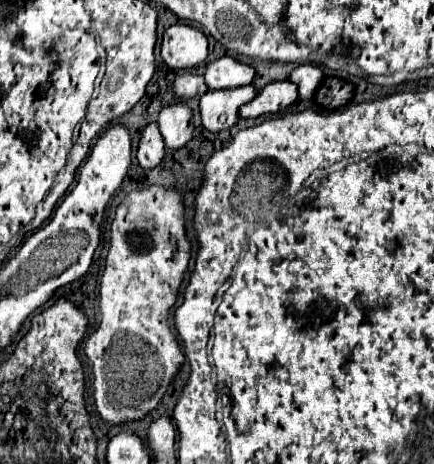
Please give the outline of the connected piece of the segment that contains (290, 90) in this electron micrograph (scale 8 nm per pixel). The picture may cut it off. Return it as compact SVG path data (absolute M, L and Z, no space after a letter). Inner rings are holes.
M270 82L258 92L258 98L246 102L240 110L240 118L258 118L264 114L276 114L284 112L298 100L298 90L292 82Z

